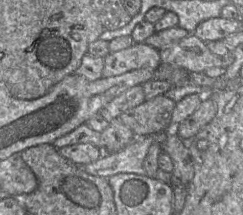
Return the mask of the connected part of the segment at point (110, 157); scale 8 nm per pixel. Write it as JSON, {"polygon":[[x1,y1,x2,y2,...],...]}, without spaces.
{"polygon":[[162,136,136,137,127,147,117,153,104,153,97,161,79,165,93,176,110,178,116,174,145,175,143,162,153,143]]}

